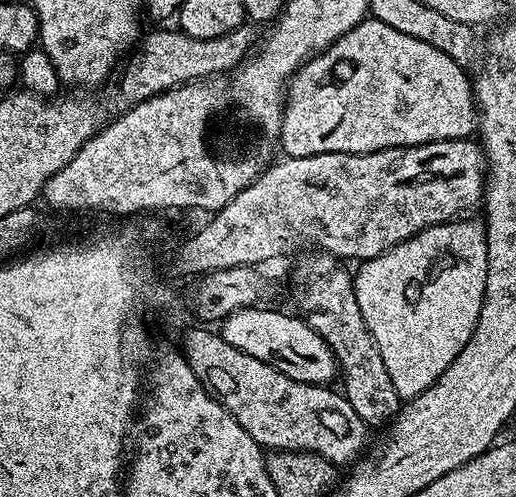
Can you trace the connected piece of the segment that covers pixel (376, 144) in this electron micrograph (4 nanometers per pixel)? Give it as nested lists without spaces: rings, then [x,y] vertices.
[[[368,17],[358,23],[349,33],[345,33],[333,45],[311,56],[298,71],[288,80],[285,89],[282,125],[277,136],[281,141],[283,153],[291,159],[297,157],[313,157],[317,153],[377,153],[381,149],[393,149],[394,147],[416,147],[433,141],[445,141],[446,139],[469,139],[477,131],[477,108],[475,105],[475,92],[472,80],[465,67],[458,64],[453,57],[447,56],[439,48],[418,40],[398,29],[393,29],[381,20]]]

